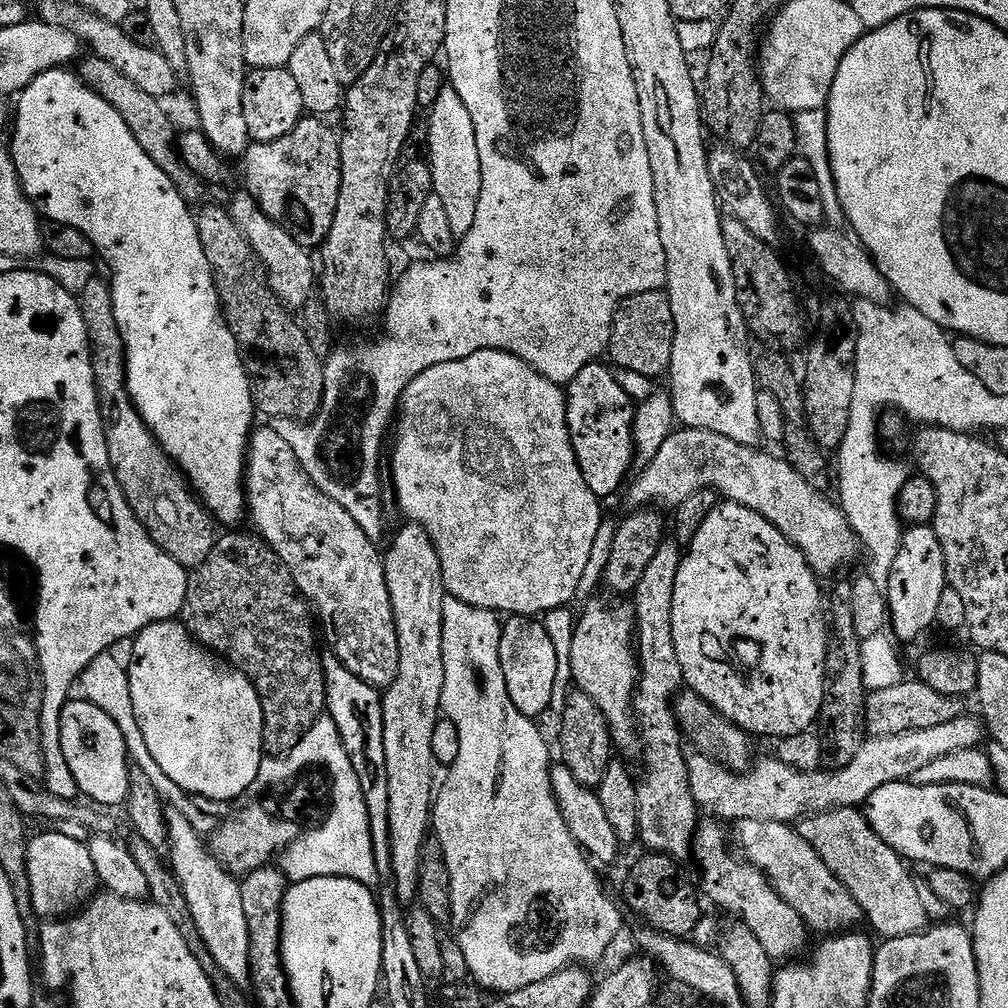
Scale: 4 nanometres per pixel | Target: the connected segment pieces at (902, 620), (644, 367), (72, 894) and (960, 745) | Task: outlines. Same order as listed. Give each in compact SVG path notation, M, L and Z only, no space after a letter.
M931 526L909 527L900 537L898 558L894 558L894 566L890 570L886 581L890 628L897 641L916 640L928 627L931 629L935 625L936 615L938 614L938 601L947 582L948 575L946 574L944 551L942 550L942 542L938 542L936 531Z
M667 291L634 294L621 302L614 314L607 355L612 356L611 363L616 368L634 370L634 374L659 378L672 367L675 333L674 310L670 310Z
M64 832L33 835L28 842L28 877L32 911L37 917L64 918L87 905L97 895L98 881L90 850L82 839L75 840Z
M965 714L943 726L930 726L930 730L914 730L893 736L873 735L865 739L862 750L854 754L854 762L835 770L803 772L786 766L780 760L769 758L757 759L747 770L739 772L713 760L711 756L689 755L690 790L697 805L721 821L777 820L792 824L809 814L863 806L867 804L870 794L878 790L878 786L899 780L907 781L916 771L929 766L930 762L956 751L979 749L982 744L980 739L986 736L986 728L977 717L976 720L971 714Z

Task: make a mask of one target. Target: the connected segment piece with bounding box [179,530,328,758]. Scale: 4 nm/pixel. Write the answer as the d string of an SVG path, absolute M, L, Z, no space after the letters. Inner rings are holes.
M240 530L225 531L228 533L226 533L225 536L223 533L223 535L217 539L214 550L210 550L210 558L206 558L206 562L202 562L202 566L198 566L189 571L186 602L182 606L179 619L182 621L184 627L187 628L189 634L191 634L199 644L203 644L209 652L216 653L221 660L238 669L254 686L254 690L258 690L258 698L262 702L262 718L264 719L264 750L269 757L279 758L287 754L290 750L294 750L294 746L298 746L298 742L302 742L302 738L306 738L310 726L314 726L316 719L325 715L326 712L328 695L326 694L326 682L324 681L322 651L320 652L319 646L316 645L316 636L318 640L318 628L314 623L313 609L298 590L298 586L292 577L292 571L284 565L282 558L278 558L278 554L274 554L272 547L258 534L253 534L251 531L249 531L250 533L236 531Z

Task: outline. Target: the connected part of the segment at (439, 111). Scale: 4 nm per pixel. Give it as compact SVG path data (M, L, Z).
M450 86L442 88L427 116L426 159L432 165L432 191L442 198L446 215L450 218L450 230L456 237L462 238L470 226L474 226L474 214L478 214L478 194L482 190L482 168L478 162L474 126L464 103Z

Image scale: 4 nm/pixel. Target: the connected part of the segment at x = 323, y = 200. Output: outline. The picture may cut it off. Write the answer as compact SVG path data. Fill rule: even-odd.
M301 118L296 123L294 130L290 130L290 134L282 134L282 138L278 138L274 142L266 142L265 144L249 143L247 152L242 157L244 163L244 184L243 187L258 202L260 209L266 215L277 222L282 222L284 227L292 233L292 237L300 244L301 248L316 250L323 245L324 240L330 234L330 226L334 226L334 210L338 210L338 194L342 186L342 162L340 161L340 136L334 129L320 118Z

